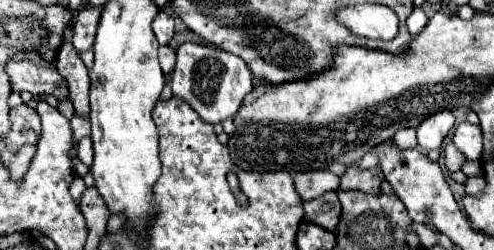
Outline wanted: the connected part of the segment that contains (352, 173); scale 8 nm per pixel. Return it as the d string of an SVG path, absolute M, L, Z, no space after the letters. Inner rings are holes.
M351 166L345 170L345 174L341 176L341 184L339 188L341 190L361 190L361 192L367 192L367 194L379 194L379 184L383 180L383 172L375 168L371 170L359 170L357 166Z

